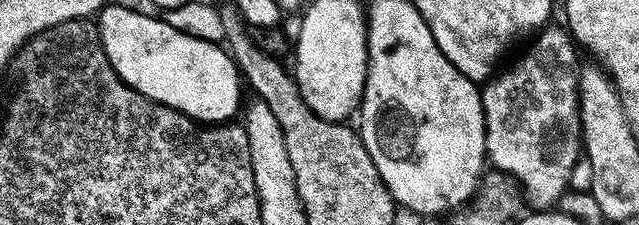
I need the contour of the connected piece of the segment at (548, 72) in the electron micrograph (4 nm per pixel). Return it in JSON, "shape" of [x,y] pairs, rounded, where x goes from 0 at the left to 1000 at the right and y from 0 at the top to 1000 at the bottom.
{"shape":[[[883,116],[851,124],[834,196],[786,324],[751,391],[759,507],[759,684],[776,756],[814,818],[818,884],[834,929],[865,929],[890,831],[890,791],[912,689],[909,627],[909,462],[903,413],[906,293],[897,231],[898,178]]]}

